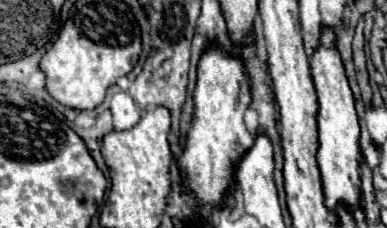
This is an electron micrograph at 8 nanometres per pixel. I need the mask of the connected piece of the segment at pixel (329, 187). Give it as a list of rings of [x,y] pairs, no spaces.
[[[322,26],[318,36],[318,46],[310,58],[310,70],[318,96],[318,114],[316,114],[318,144],[320,144],[318,166],[322,172],[326,206],[330,212],[334,212],[334,206],[338,202],[346,202],[348,206],[360,204],[360,166],[358,166],[360,126],[354,108],[354,96],[348,86],[340,52],[336,48],[336,34],[332,26]]]

